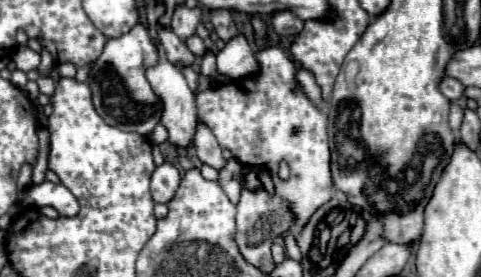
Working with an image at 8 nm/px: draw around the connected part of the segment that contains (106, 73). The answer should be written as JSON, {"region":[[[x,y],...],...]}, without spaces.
{"region":[[[139,22],[130,33],[108,39],[102,55],[92,65],[88,85],[92,89],[92,101],[96,113],[112,127],[122,131],[136,131],[140,135],[150,135],[162,115],[162,103],[154,95],[144,71],[158,61],[158,49],[150,41],[148,31]]]}

